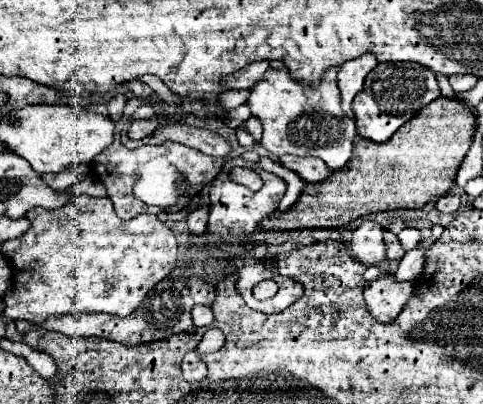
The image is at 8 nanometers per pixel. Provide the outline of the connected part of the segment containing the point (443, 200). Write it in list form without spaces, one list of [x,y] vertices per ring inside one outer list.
[[[449,193],[449,195],[443,195],[443,197],[435,199],[435,209],[441,211],[441,213],[455,213],[459,209],[459,203],[461,203],[459,195]]]

